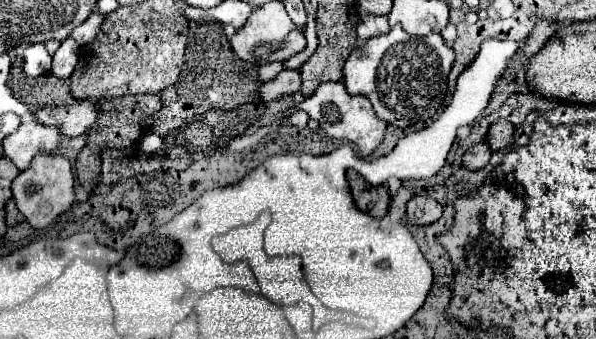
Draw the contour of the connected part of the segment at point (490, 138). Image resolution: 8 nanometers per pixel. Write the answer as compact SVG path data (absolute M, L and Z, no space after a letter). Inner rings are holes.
M496 120L486 136L486 142L492 150L502 150L510 144L514 144L514 124L508 120Z

